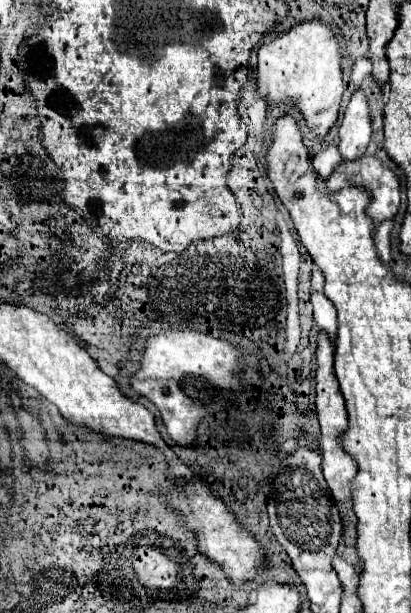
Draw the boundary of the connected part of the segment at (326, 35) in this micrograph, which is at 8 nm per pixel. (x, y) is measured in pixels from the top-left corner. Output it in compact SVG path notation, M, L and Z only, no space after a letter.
M305 20L289 28L289 32L277 34L275 40L261 44L259 66L257 66L257 86L267 104L293 102L303 114L307 126L313 128L317 138L323 138L337 120L341 96L345 90L341 74L341 54L343 38L333 32L333 28L321 20Z

